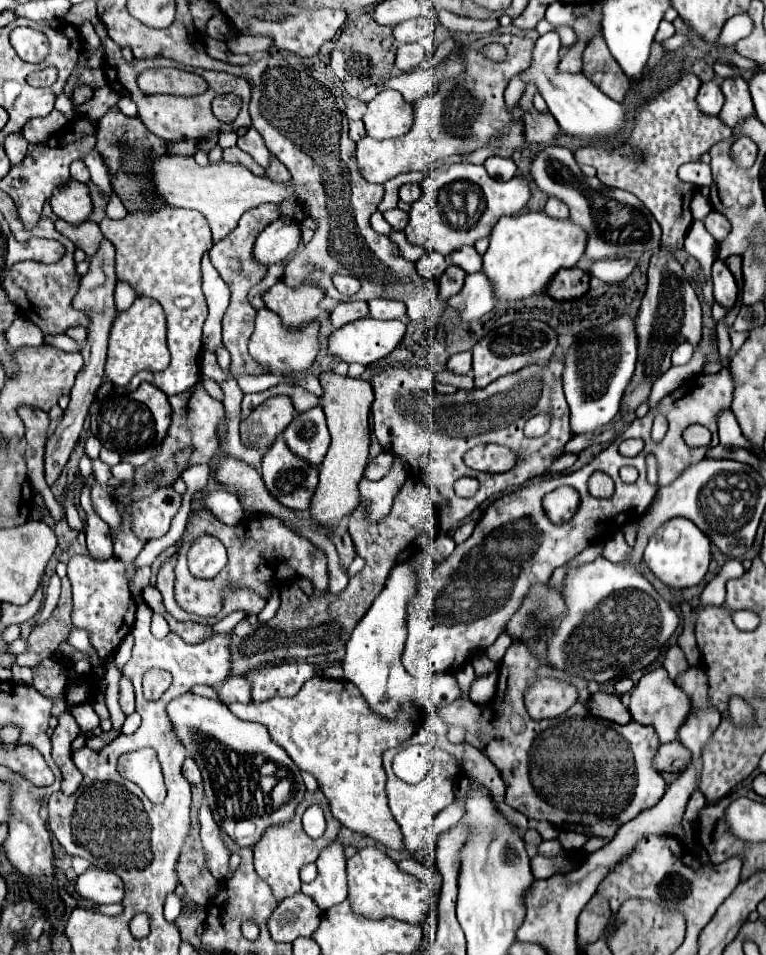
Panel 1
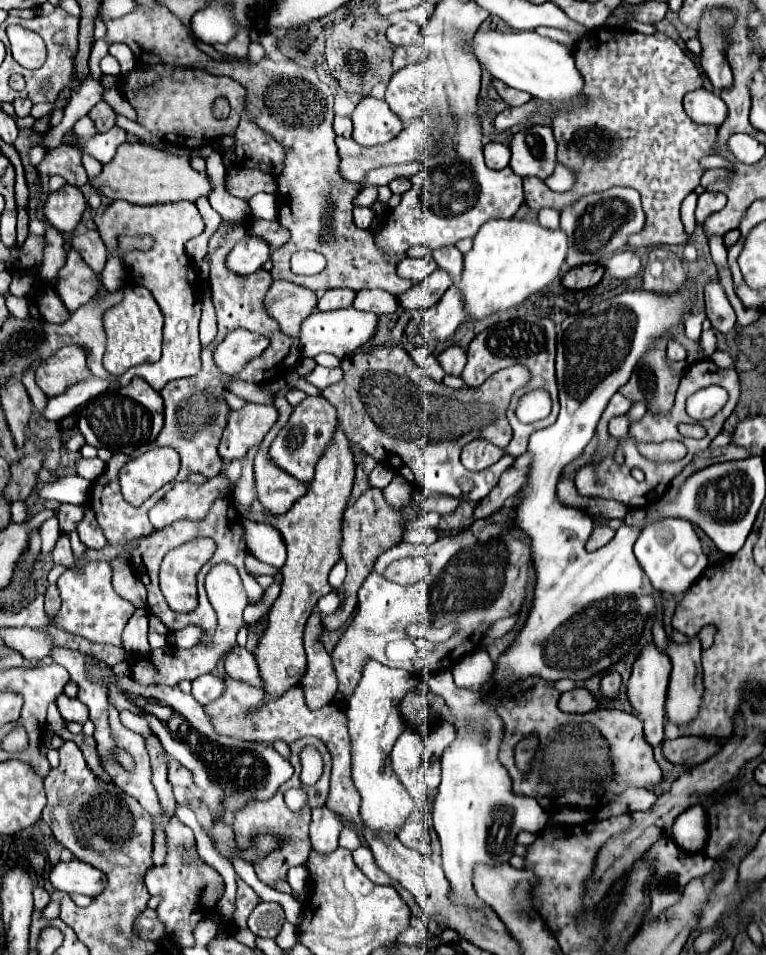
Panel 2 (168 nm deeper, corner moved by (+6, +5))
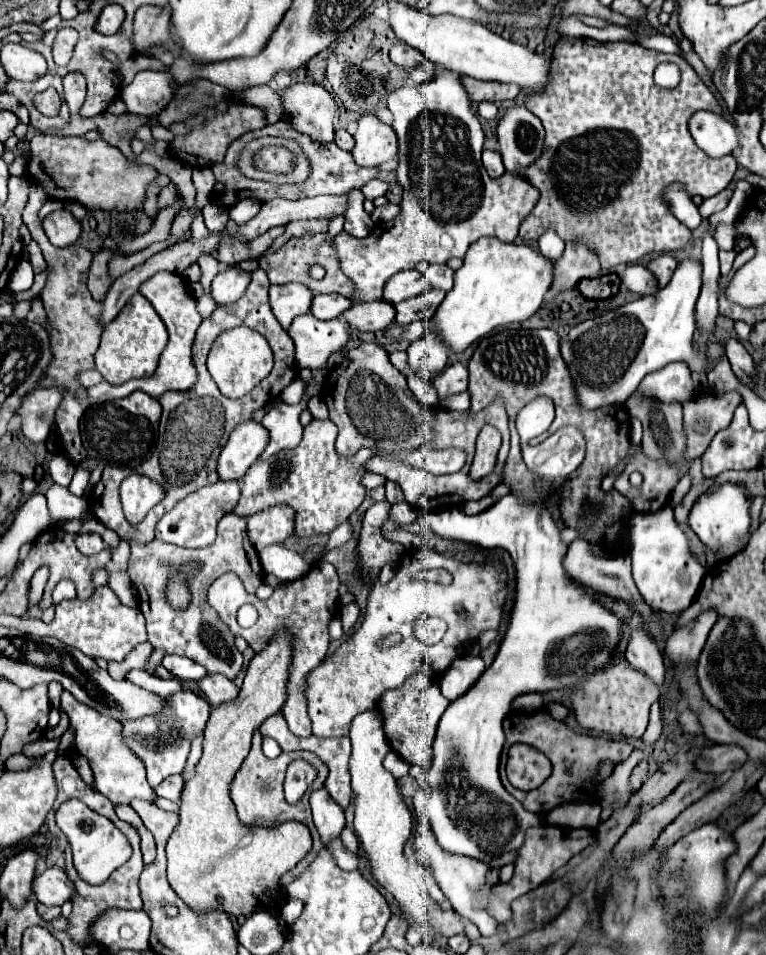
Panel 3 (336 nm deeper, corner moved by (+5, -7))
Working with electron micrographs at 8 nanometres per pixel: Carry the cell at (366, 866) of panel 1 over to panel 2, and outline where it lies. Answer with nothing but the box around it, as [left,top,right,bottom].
[353,846,397,886]

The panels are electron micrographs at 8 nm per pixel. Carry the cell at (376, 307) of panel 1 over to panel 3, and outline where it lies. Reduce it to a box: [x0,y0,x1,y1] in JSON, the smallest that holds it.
[342,302,396,332]

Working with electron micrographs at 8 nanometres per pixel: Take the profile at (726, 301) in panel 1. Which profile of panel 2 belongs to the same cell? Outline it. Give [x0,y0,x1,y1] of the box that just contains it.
[705,278,735,336]

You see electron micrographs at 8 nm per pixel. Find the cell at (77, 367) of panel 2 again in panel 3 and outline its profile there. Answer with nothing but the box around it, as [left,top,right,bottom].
[78,370,104,388]

